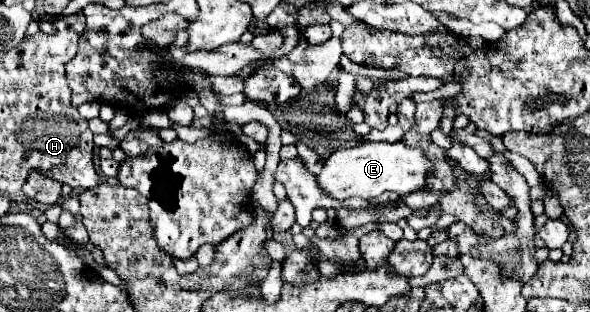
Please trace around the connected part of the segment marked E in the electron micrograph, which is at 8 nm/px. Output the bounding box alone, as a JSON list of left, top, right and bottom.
[318,143,434,199]

